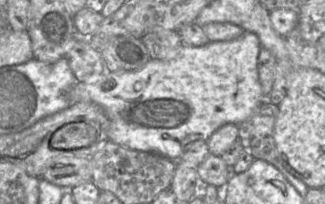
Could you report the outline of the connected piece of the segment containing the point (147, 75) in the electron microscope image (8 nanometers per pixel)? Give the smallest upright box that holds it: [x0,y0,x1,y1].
[69,31,265,160]

